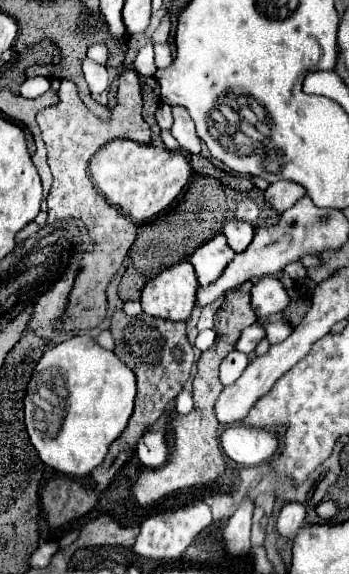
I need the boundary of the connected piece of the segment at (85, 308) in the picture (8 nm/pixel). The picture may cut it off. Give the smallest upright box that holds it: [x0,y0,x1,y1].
[36,69,152,329]

